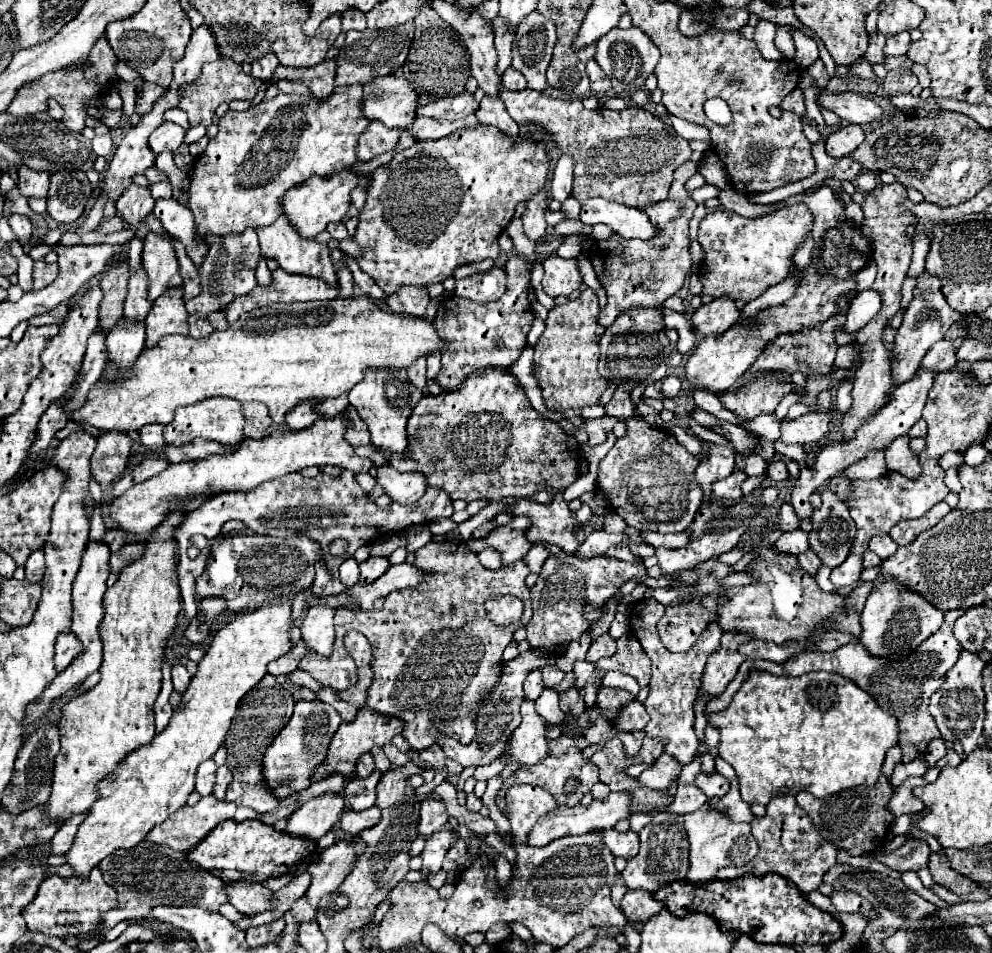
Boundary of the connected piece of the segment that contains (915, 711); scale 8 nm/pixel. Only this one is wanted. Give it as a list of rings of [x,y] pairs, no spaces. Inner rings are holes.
[[[961,608],[947,612],[943,626],[931,638],[927,638],[909,658],[905,658],[897,664],[889,664],[883,658],[871,656],[859,642],[847,644],[847,646],[843,646],[835,652],[803,652],[801,656],[797,656],[793,660],[787,660],[783,664],[775,664],[775,662],[769,662],[769,660],[745,660],[741,664],[735,680],[731,680],[731,684],[719,696],[719,700],[707,702],[705,712],[707,712],[707,716],[711,716],[711,712],[725,710],[731,704],[733,694],[741,688],[743,680],[747,678],[749,670],[753,670],[753,668],[755,670],[765,670],[765,672],[771,672],[771,674],[777,674],[777,676],[801,676],[805,672],[825,670],[825,672],[833,672],[833,674],[839,674],[839,676],[845,676],[845,678],[853,680],[867,694],[871,694],[885,712],[889,712],[891,716],[895,716],[899,720],[899,746],[901,746],[901,752],[903,752],[903,762],[911,762],[911,760],[925,754],[927,744],[933,738],[941,738],[939,728],[935,724],[935,718],[927,710],[927,704],[929,704],[929,696],[935,690],[941,688],[945,672],[957,662],[961,644],[957,640],[953,640],[953,624],[961,614],[963,614]]]

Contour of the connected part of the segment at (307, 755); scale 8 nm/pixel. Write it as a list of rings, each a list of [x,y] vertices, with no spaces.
[[[321,700],[295,702],[295,710],[289,724],[279,732],[279,736],[267,748],[263,758],[263,776],[279,800],[283,800],[291,792],[309,786],[309,776],[325,760],[327,746],[339,724],[341,716],[329,704],[323,704]]]

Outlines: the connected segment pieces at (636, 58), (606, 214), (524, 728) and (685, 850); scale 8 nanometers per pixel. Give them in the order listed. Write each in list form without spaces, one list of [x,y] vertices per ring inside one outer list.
[[[631,26],[627,30],[613,28],[597,42],[597,64],[607,74],[607,78],[613,84],[613,92],[621,96],[629,96],[635,90],[641,90],[645,86],[645,80],[649,74],[653,74],[657,62],[659,62],[659,48],[639,30],[637,26]]]
[[[591,198],[581,206],[581,222],[583,224],[607,224],[615,234],[623,238],[639,238],[649,240],[655,236],[655,226],[649,216],[645,216],[639,208],[629,208],[605,198]]]
[[[533,702],[521,704],[521,716],[523,720],[519,728],[515,728],[515,732],[509,736],[507,748],[503,750],[499,760],[509,752],[507,764],[515,762],[519,766],[529,766],[537,764],[539,760],[543,760],[543,756],[547,756],[547,728],[551,726],[551,722],[543,720],[535,712]]]
[[[661,814],[655,816],[641,832],[641,850],[639,854],[627,862],[627,868],[621,872],[621,878],[625,880],[625,886],[629,890],[643,888],[649,892],[655,892],[671,882],[683,880],[689,870],[689,844],[687,844],[687,832],[683,828],[683,816],[669,816]]]

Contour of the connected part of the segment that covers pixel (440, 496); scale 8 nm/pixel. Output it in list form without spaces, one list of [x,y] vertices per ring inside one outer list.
[[[343,470],[341,476],[319,474],[315,478],[291,474],[291,520],[299,516],[299,534],[305,534],[315,540],[315,532],[323,528],[323,532],[327,532],[329,536],[353,536],[353,552],[361,544],[387,536],[393,530],[403,530],[415,522],[429,524],[437,518],[449,518],[451,514],[451,498],[439,488],[427,488],[427,492],[419,498],[419,504],[413,506],[401,506],[397,502],[391,502],[387,508],[377,508],[375,502],[367,500],[367,492],[361,490],[353,472]]]

